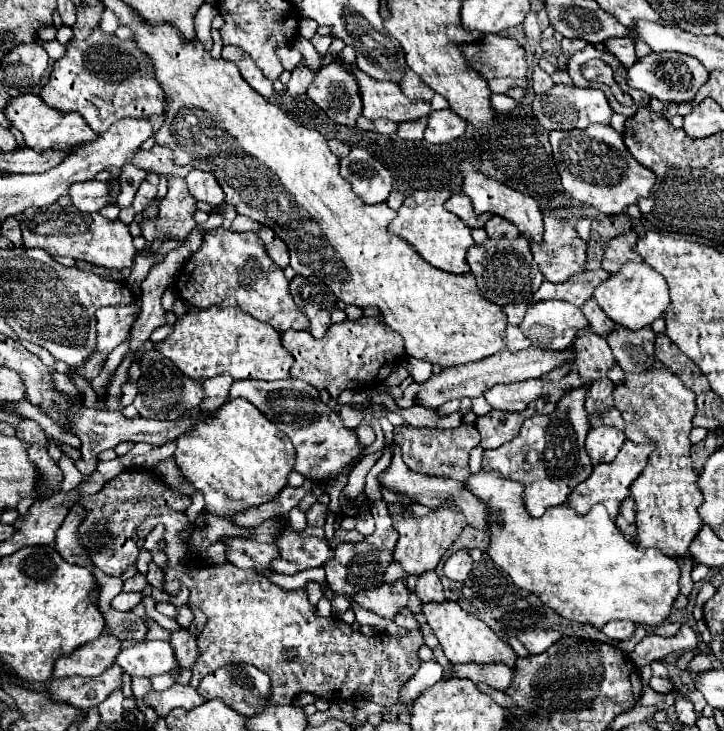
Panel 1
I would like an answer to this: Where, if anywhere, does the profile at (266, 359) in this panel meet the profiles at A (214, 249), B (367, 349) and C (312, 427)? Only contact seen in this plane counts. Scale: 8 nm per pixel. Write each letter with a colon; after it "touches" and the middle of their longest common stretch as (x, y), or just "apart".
A: touches (244, 312)
B: touches (288, 352)
C: touches (261, 379)

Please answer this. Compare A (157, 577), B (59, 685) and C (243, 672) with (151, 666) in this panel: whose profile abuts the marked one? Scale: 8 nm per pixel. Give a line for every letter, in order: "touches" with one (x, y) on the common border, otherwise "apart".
A: apart
B: touches (120, 666)
C: apart

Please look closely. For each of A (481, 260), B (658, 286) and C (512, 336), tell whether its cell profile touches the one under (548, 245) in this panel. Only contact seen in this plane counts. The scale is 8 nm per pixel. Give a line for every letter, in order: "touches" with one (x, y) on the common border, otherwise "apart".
A: touches (535, 260)
B: apart
C: apart

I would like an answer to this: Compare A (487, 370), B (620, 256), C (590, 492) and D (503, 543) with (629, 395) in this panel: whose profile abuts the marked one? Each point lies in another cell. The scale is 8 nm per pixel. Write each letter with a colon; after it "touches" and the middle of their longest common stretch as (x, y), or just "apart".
A: apart
B: apart
C: touches (646, 463)
D: touches (654, 547)

